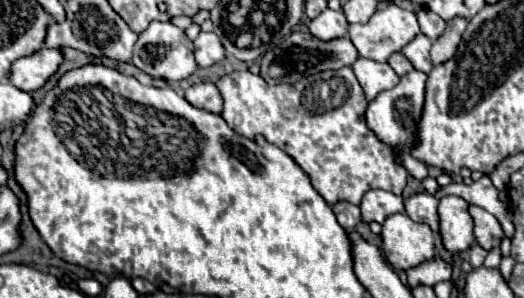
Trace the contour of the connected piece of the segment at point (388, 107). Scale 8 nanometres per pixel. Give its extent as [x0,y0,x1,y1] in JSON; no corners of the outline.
[365,70,425,162]

